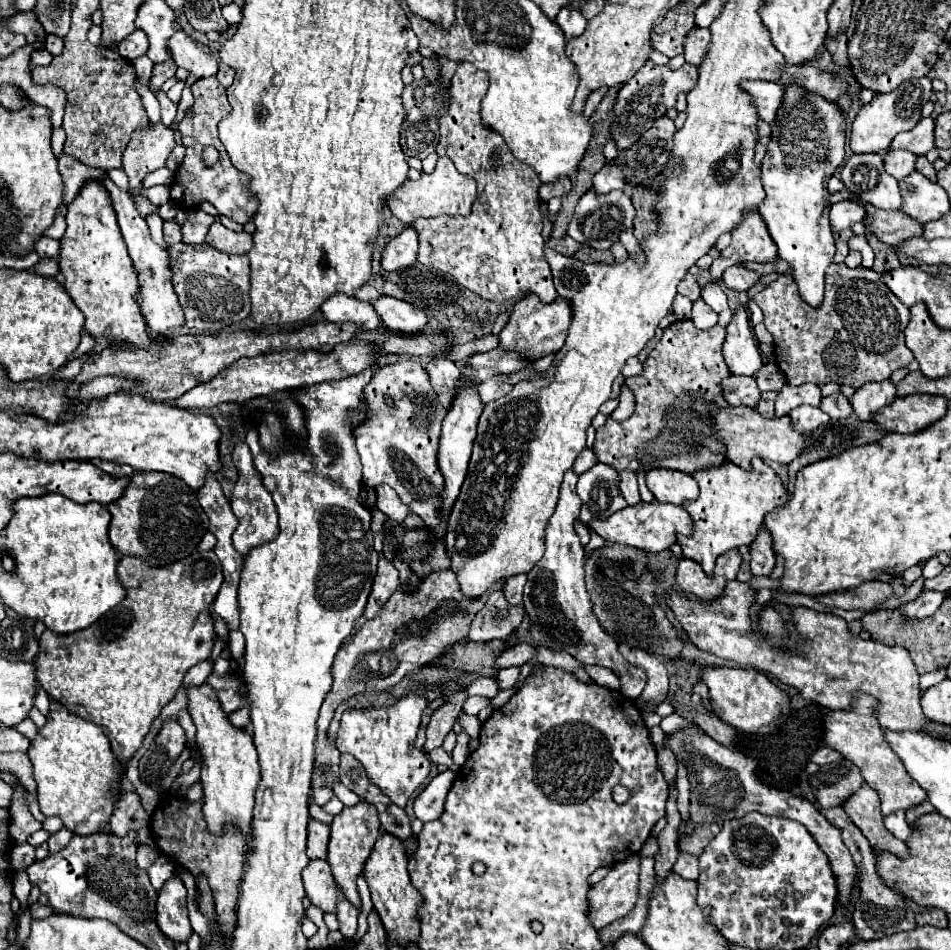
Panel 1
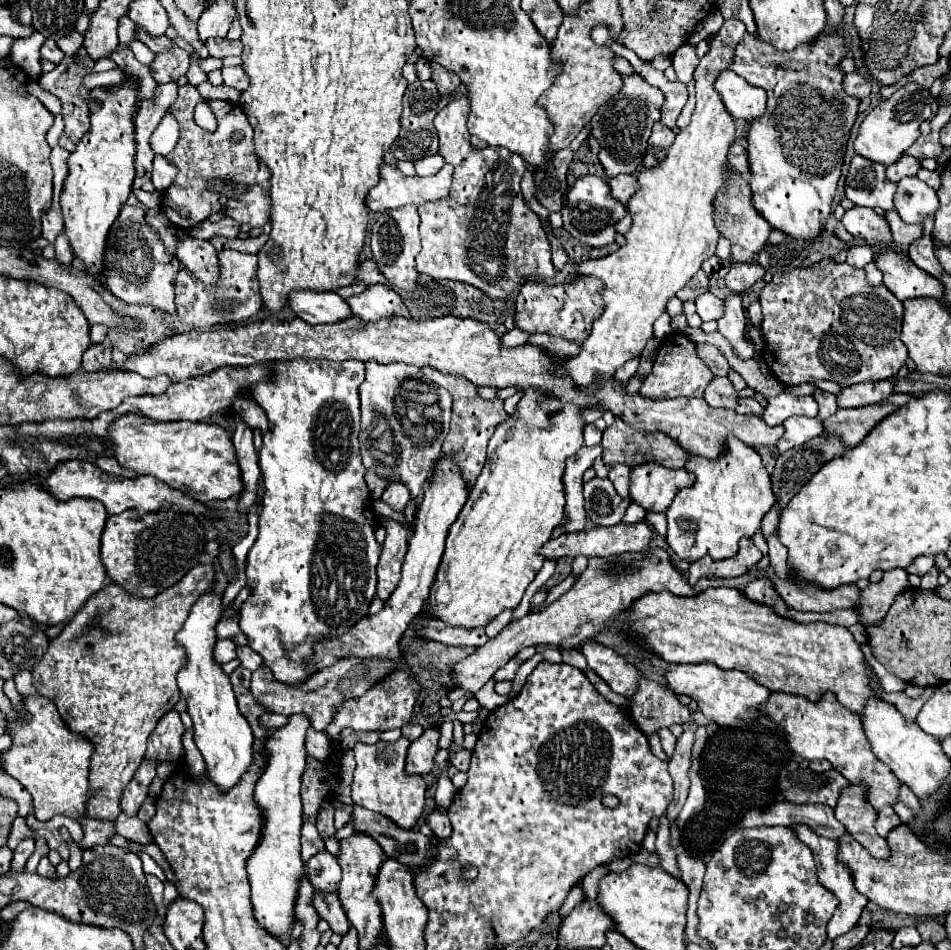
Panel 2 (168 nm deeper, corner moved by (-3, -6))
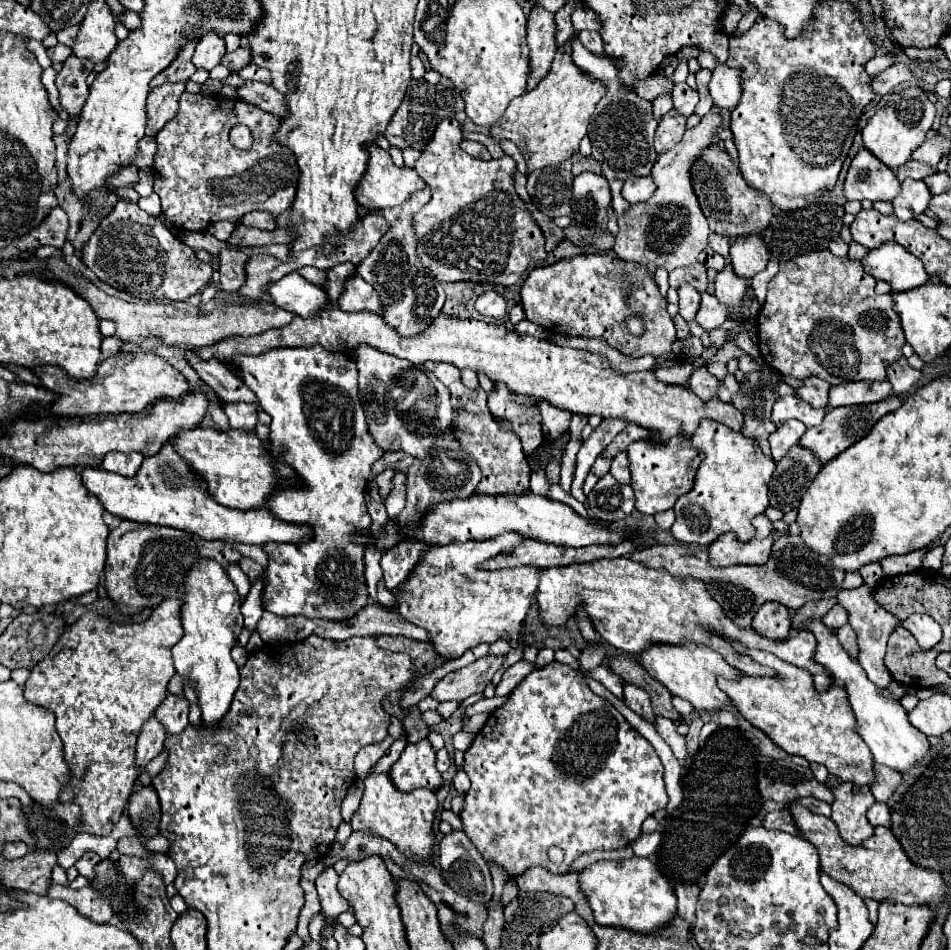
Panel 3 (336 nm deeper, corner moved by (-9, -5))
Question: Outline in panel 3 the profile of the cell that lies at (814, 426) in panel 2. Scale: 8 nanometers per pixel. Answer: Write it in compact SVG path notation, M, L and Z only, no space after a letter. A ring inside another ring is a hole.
M789 419L785 425L781 425L775 433L769 435L769 443L771 443L771 453L773 453L773 459L779 461L787 455L787 451L799 443L799 439L803 437L805 433L805 425L797 419Z

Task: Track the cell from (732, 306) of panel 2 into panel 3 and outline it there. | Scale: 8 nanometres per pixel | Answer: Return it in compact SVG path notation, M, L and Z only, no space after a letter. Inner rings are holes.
M731 263L725 265L721 273L715 277L715 297L725 305L727 319L741 323L743 321L743 299L747 293L747 281L735 277L731 271Z

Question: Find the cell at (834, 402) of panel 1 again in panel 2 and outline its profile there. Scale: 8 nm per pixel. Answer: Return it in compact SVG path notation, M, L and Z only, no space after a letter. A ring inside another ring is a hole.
M815 390L813 392L813 398L819 404L819 418L821 420L825 420L825 418L829 418L829 416L833 416L837 412L837 402L835 402L835 396L833 394L823 392L823 390Z

